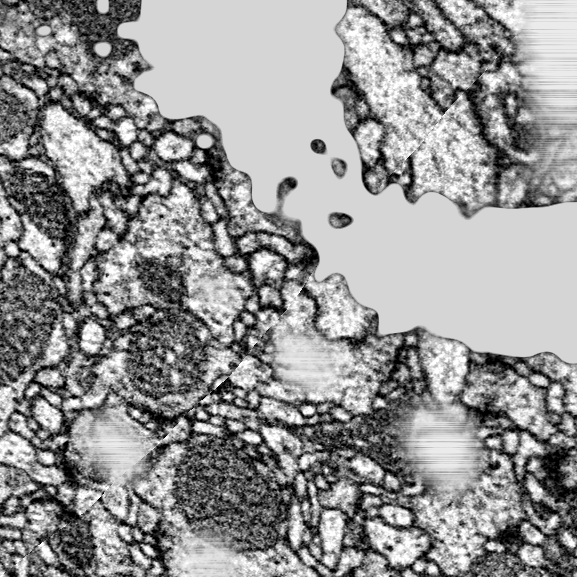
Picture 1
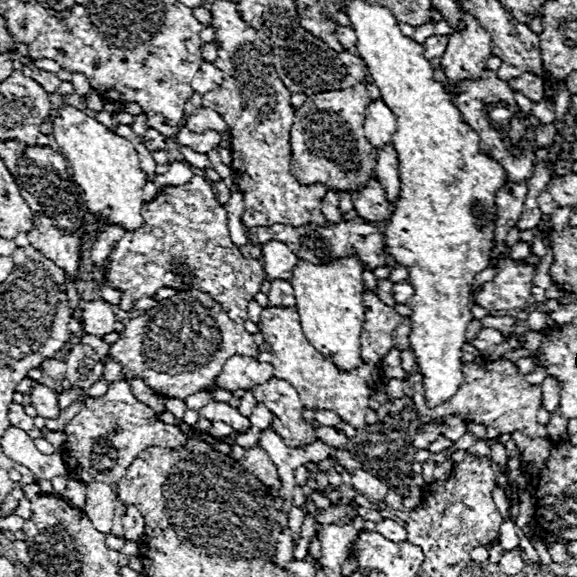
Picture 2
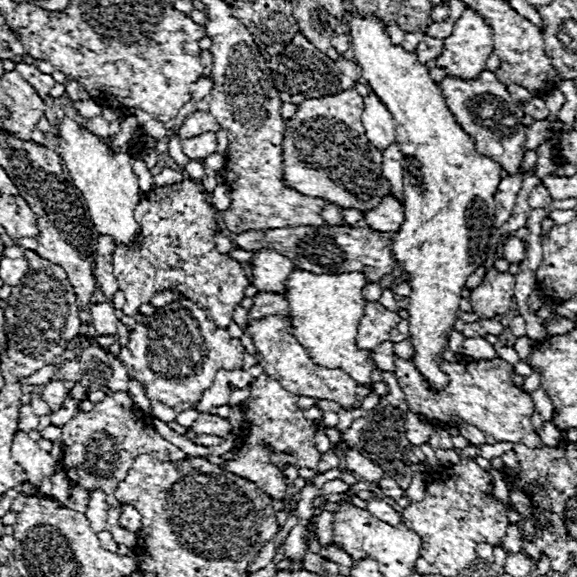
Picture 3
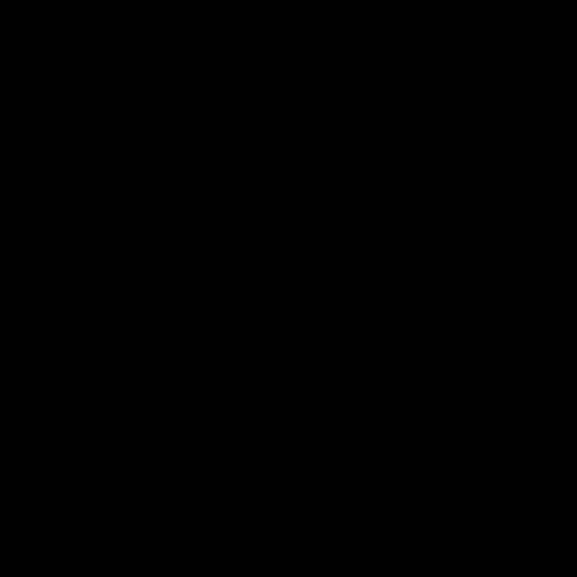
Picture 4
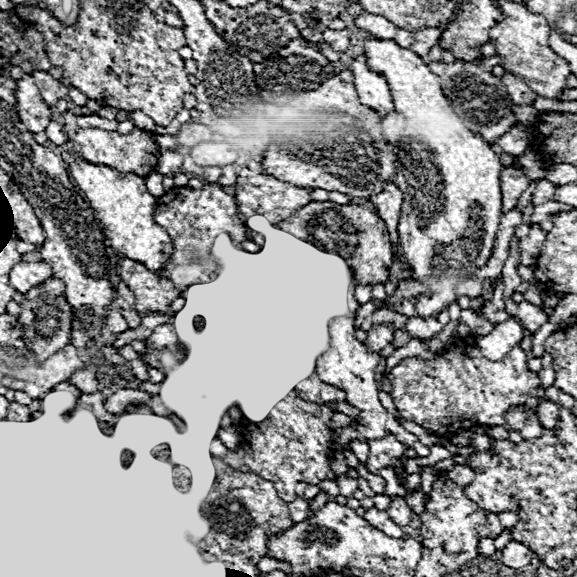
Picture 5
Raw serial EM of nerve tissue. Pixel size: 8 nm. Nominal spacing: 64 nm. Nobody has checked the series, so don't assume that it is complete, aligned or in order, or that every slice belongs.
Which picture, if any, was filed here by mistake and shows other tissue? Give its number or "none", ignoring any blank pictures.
none

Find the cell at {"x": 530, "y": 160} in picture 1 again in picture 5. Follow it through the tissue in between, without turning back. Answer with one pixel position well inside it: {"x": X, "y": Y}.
{"x": 481, "y": 100}

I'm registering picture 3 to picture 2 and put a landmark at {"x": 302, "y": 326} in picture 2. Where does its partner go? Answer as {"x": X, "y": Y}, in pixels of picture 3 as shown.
{"x": 294, "y": 327}

